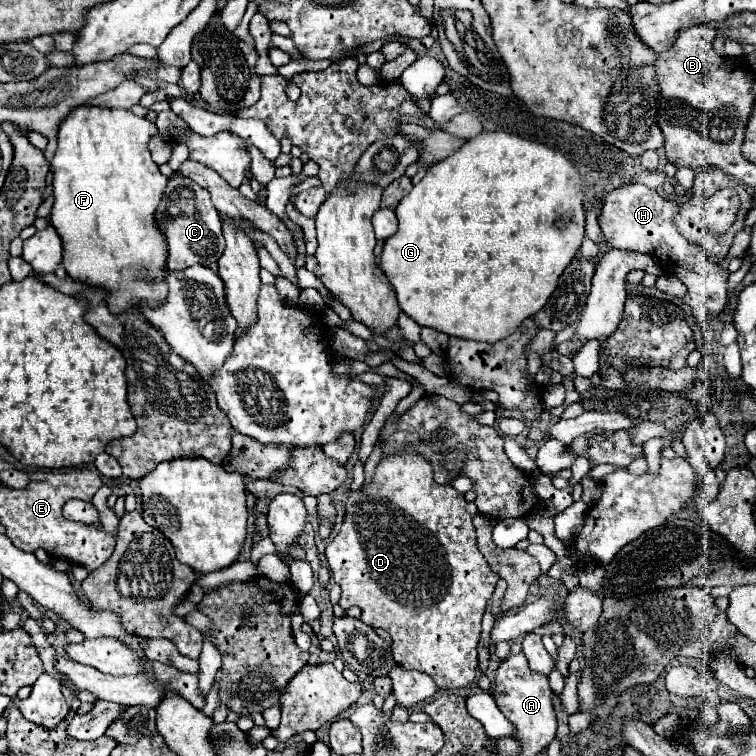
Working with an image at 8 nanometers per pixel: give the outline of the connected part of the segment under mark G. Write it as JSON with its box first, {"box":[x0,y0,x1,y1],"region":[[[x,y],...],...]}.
{"box":[378,130,590,344],"region":[[[484,130],[478,136],[470,138],[458,152],[454,152],[446,160],[432,164],[428,168],[426,176],[410,190],[408,196],[404,196],[400,200],[400,204],[396,208],[400,226],[398,226],[398,232],[386,240],[378,266],[390,280],[390,284],[398,296],[398,304],[400,304],[402,312],[412,316],[420,326],[436,328],[448,336],[458,336],[458,338],[466,338],[466,340],[478,340],[478,342],[492,344],[496,340],[502,340],[502,336],[510,336],[522,324],[522,320],[526,320],[532,314],[536,314],[538,310],[542,310],[544,304],[548,302],[548,298],[552,296],[560,274],[574,260],[574,256],[578,254],[578,250],[582,246],[588,190],[590,190],[590,184],[580,176],[580,170],[558,148],[540,144],[536,140],[530,140],[530,138],[512,134],[512,132],[504,134],[502,130],[496,130],[496,132]]]}

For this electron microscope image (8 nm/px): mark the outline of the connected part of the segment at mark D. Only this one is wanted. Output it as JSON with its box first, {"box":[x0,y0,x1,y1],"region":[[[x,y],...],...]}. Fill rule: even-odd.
{"box":[326,444,498,690],"region":[[[456,444],[444,458],[442,458],[442,466],[448,470],[448,480],[444,484],[436,484],[434,480],[434,470],[432,470],[432,464],[422,456],[418,454],[414,448],[406,446],[402,452],[398,454],[390,454],[390,456],[382,456],[382,460],[378,462],[376,470],[374,470],[374,476],[372,476],[372,482],[370,484],[362,484],[360,490],[352,492],[352,490],[338,490],[336,498],[344,502],[344,522],[340,526],[340,532],[334,536],[334,540],[326,546],[326,558],[328,558],[328,564],[330,564],[330,572],[332,572],[332,578],[336,584],[340,584],[342,588],[342,598],[340,598],[340,606],[342,608],[350,608],[350,606],[360,606],[362,608],[362,620],[368,624],[368,626],[378,626],[382,630],[386,630],[390,634],[390,638],[394,640],[394,660],[398,664],[402,664],[404,668],[408,670],[418,670],[418,672],[424,672],[428,674],[436,684],[438,688],[442,690],[452,690],[452,688],[464,688],[468,686],[474,676],[476,676],[476,666],[478,666],[478,654],[476,654],[476,644],[478,644],[478,638],[480,638],[480,620],[482,620],[482,614],[484,614],[484,606],[486,606],[486,600],[492,596],[494,592],[494,586],[496,586],[496,580],[498,580],[498,574],[494,574],[486,562],[486,558],[482,556],[482,552],[478,550],[476,546],[476,532],[474,532],[474,526],[472,526],[472,518],[478,514],[478,508],[474,502],[466,502],[464,500],[464,494],[460,494],[458,490],[452,488],[452,480],[456,476],[460,476],[462,472],[462,464],[466,462],[466,456],[468,456],[468,448],[464,444]]]}

